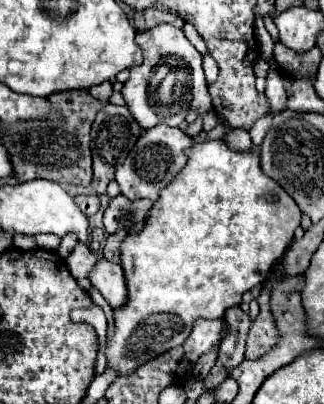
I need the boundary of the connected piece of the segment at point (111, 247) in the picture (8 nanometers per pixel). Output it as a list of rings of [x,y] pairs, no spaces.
[[[114,232],[108,236],[106,244],[104,244],[104,258],[112,260],[112,262],[120,262],[120,244],[124,242],[126,232]]]

